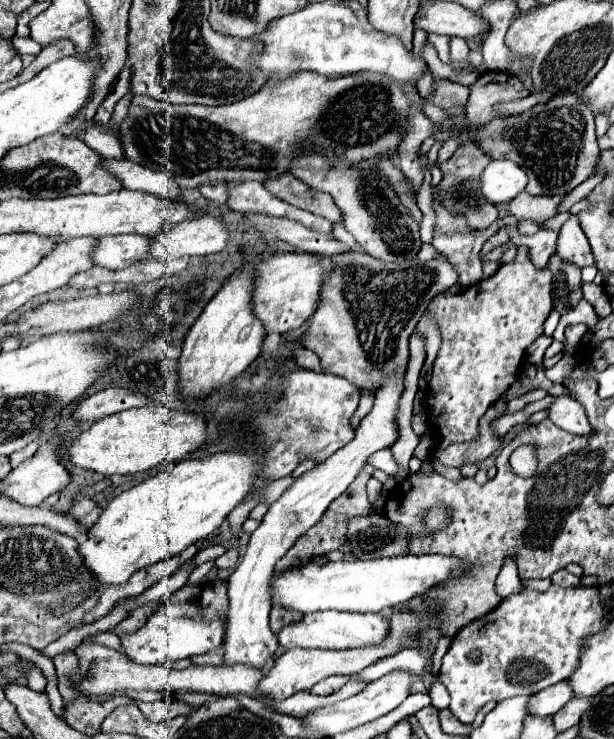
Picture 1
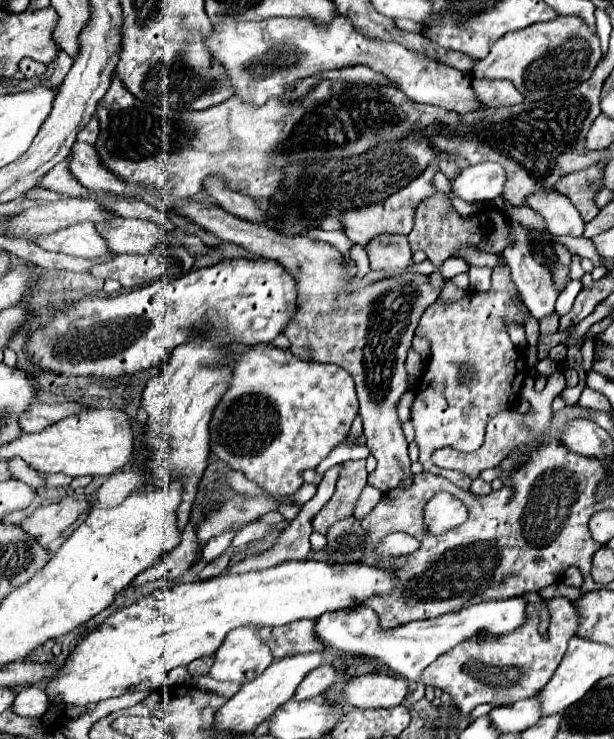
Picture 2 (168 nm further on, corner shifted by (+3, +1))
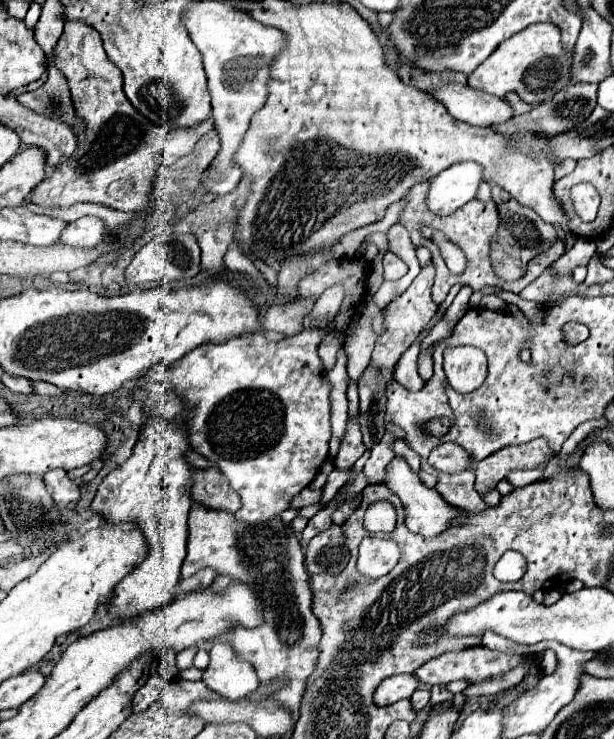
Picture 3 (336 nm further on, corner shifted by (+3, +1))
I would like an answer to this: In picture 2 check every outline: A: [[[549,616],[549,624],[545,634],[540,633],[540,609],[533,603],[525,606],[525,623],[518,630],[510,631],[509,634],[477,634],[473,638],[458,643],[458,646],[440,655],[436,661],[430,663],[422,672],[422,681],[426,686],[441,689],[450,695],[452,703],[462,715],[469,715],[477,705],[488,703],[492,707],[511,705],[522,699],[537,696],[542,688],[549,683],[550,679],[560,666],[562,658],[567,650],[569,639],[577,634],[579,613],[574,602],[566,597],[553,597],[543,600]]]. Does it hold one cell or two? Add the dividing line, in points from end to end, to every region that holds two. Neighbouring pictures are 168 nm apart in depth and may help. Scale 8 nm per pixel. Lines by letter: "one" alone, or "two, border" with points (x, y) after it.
A: one

